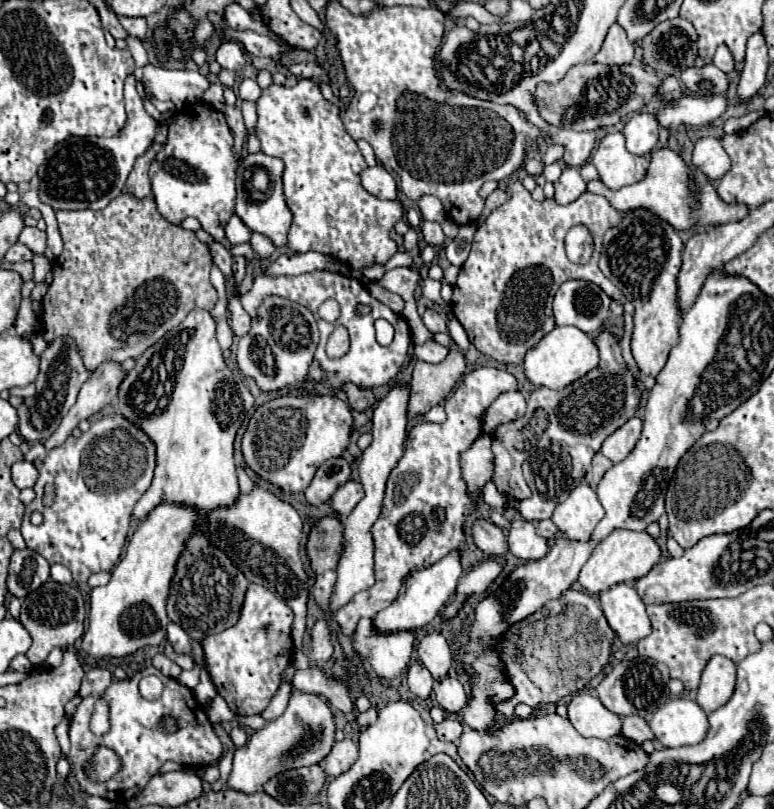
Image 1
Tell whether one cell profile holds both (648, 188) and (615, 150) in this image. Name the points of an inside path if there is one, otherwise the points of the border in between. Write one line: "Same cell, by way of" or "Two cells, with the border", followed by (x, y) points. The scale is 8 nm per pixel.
Two cells, with the border (600, 179), (609, 189), (612, 189), (613, 191), (621, 190), (623, 187), (634, 185), (635, 183), (640, 183), (647, 174), (650, 165), (649, 157)

